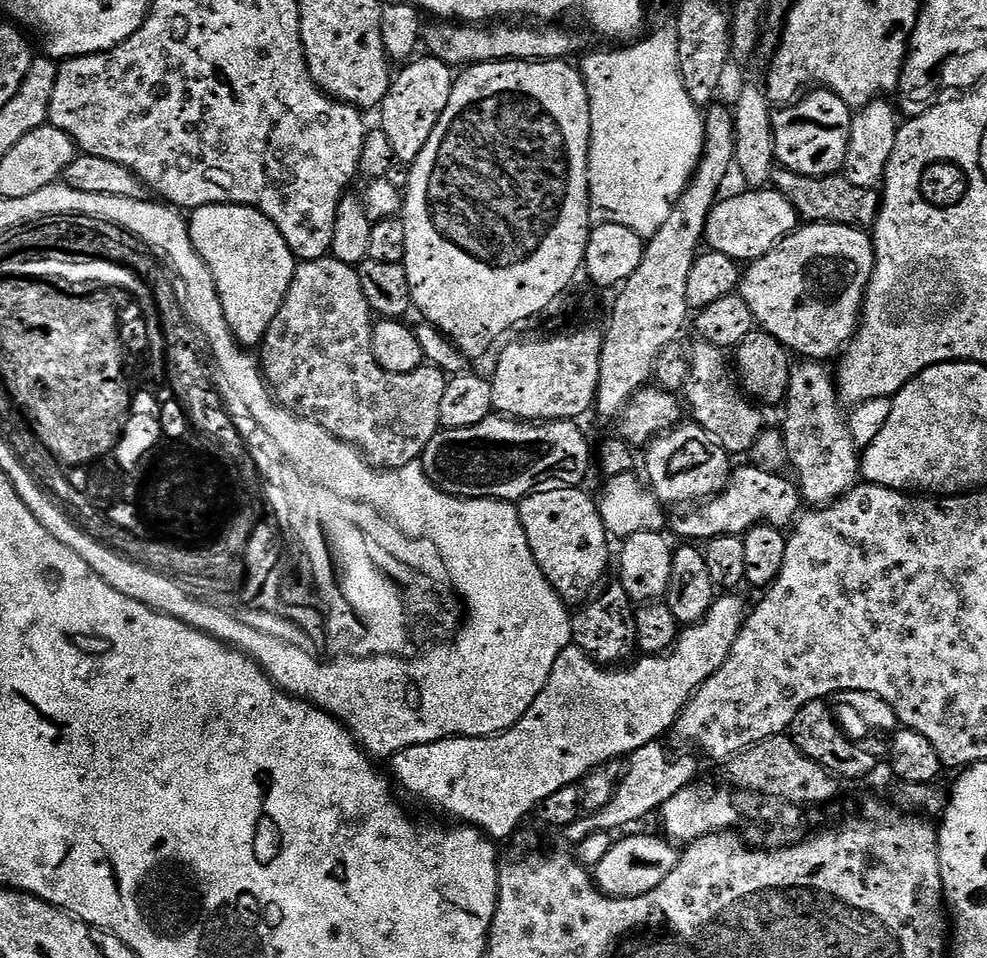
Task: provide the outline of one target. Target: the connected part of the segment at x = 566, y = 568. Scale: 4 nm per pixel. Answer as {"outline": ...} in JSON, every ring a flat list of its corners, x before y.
{"outline":[[548,486,531,492,518,504,522,530,534,554,534,562,542,570,552,589,560,595,560,599,572,606,587,601,593,595,597,587,595,584,603,578,604,571,608,568,608,532,604,529,604,520,600,517,595,502,584,491,583,487]]}

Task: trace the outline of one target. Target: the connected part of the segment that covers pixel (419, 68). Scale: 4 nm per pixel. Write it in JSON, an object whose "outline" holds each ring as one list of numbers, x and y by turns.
{"outline":[[427,54,407,61,401,68,404,69,393,75,386,98,380,103,378,128,390,141,395,163,410,166,418,154,422,154,426,142,430,142,430,134,434,134,434,126,438,126,438,118,442,118,442,110,446,110,446,102,450,102,454,70,446,62]]}

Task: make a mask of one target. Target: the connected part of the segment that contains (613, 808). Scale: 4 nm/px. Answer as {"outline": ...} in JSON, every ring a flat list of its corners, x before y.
{"outline":[[657,742,642,746,637,752,632,753,627,757,628,764,619,773,616,781,616,793,610,798,610,802,606,802,606,806,602,810,585,815,572,823,569,828,563,829,562,836,569,840,572,846,580,844,588,835,595,832,615,833,615,828,628,828,631,824,636,824,639,820,644,820,648,815,655,813,657,810,664,807,666,802,670,802,670,798,674,798,674,794,678,794,678,790,687,788,689,784,697,779,696,776,696,760,695,755,692,756,671,756,666,749,663,748,663,743]]}

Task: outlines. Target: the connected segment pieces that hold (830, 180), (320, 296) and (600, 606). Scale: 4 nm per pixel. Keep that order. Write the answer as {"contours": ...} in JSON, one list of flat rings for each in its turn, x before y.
{"contours":[[[787,170,773,171,771,187,788,199,801,221,809,224,841,224,851,228,871,229,880,213,881,193,876,188,854,186,844,175,802,176]],[[330,254,322,255,317,260,302,260,297,263,294,278,290,282,290,290,286,290,286,298,282,302,278,314,274,314,274,322,270,322,270,330,266,330,264,343,258,349,258,359,264,378,268,382,268,387,271,388,273,396,276,397,276,401,293,416,314,422,330,434,334,434,342,442,351,444,374,468,381,470,401,468,407,464,417,463,423,457,426,446,430,446,430,438,434,438,434,434,441,431,439,407,442,406,442,394,446,394,449,377,440,368,431,366,422,366,410,374,390,374,390,370,382,370,382,366,378,366,378,362,374,358,374,350,370,346,373,323,372,307,366,302,366,294,362,294,362,282,358,282,358,274,353,265,338,262]],[[613,582,605,592,599,592,597,591,591,599,581,603,571,613,571,643,581,648,598,665,620,666,631,661,632,652,637,651,634,634,634,622,636,621,634,603,627,596,624,585,619,582]]]}

